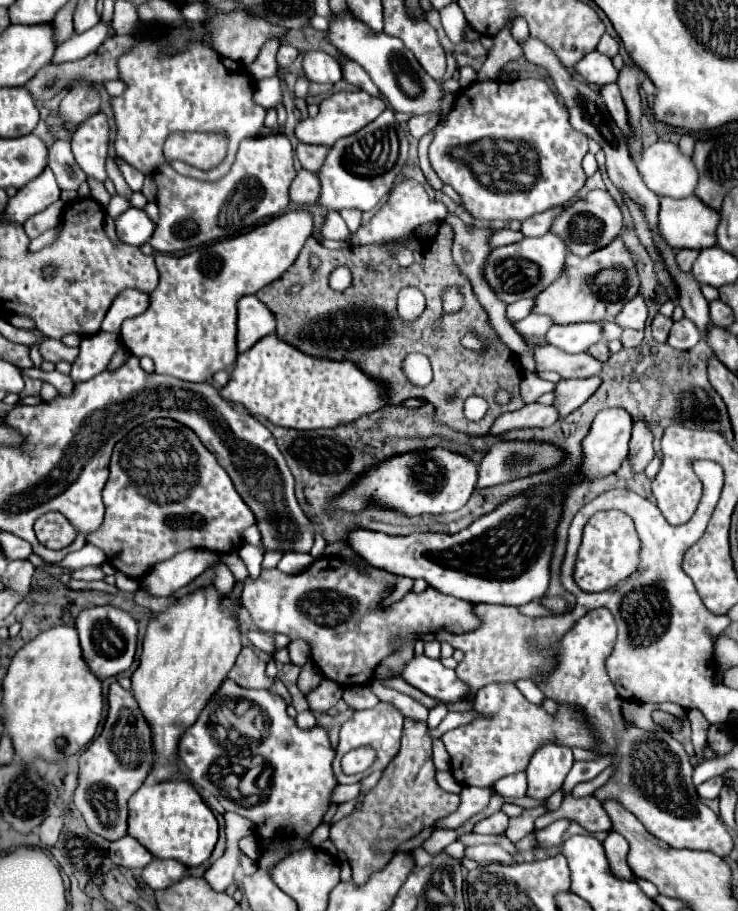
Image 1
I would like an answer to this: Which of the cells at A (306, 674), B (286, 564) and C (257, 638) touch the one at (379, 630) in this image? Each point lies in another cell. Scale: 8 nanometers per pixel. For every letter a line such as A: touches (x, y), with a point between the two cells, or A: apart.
A: touches (317, 666)
B: touches (294, 573)
C: touches (264, 631)

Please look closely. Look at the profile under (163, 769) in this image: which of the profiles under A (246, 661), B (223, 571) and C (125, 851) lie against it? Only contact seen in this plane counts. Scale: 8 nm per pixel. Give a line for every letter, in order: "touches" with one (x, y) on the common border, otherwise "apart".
A: touches (234, 662)
B: touches (217, 590)
C: apart

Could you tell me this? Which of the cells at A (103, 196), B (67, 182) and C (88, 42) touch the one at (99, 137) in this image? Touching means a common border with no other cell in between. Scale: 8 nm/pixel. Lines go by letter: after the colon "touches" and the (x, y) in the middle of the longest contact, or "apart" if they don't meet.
A: touches (96, 178)
B: touches (76, 160)
C: apart

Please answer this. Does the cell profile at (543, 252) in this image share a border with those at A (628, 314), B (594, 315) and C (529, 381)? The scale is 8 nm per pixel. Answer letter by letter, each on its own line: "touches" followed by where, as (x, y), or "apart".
A: apart
B: touches (558, 278)
C: apart

